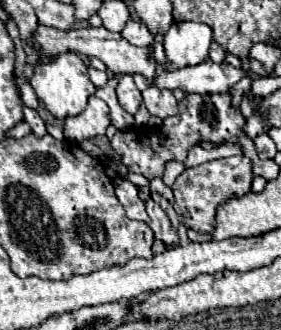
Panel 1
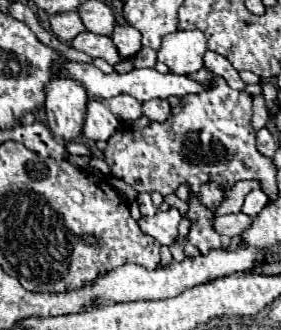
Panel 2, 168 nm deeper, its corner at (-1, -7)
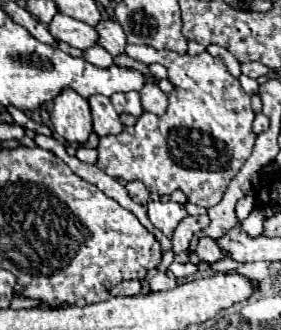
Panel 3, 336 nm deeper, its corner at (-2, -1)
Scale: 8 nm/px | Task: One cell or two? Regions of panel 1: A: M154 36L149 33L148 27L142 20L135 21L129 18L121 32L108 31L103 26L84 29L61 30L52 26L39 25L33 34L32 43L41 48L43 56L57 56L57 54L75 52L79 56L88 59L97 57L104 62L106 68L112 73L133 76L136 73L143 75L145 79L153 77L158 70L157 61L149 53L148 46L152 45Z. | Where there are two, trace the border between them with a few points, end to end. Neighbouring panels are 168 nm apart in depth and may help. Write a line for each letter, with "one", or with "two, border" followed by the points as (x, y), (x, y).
A: two, border (121, 32), (131, 44), (147, 48)

